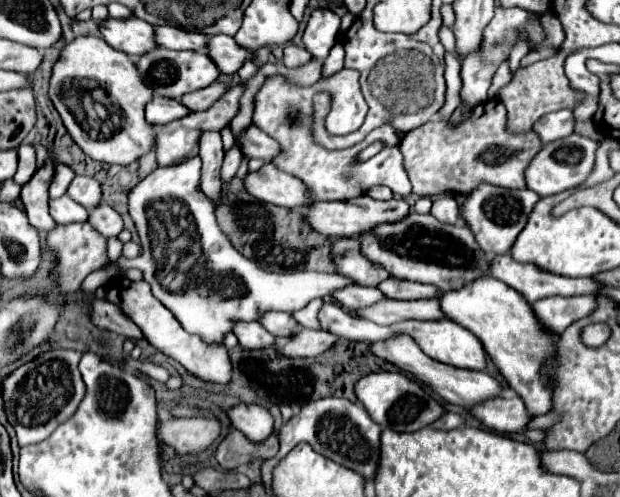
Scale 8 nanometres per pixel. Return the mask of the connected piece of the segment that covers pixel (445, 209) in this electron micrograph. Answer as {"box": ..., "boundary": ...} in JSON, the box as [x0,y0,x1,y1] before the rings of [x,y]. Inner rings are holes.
{"box":[430,195,458,223],"boundary":[[[442,195],[434,199],[430,213],[440,221],[440,223],[456,223],[458,221],[458,203],[452,195]]]}

